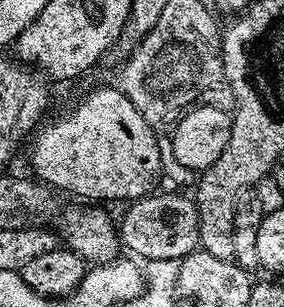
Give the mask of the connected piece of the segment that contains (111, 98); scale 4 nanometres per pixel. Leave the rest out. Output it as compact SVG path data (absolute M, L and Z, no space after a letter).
M117 86L96 88L91 95L84 96L67 115L60 116L55 123L48 123L37 132L38 140L30 147L30 163L34 166L33 174L59 192L71 191L74 195L83 195L86 201L133 201L147 194L153 188L150 186L154 178L159 178L162 170L159 136L155 128L150 127L144 117L140 117L136 105L132 105L132 101L128 101L126 94Z

